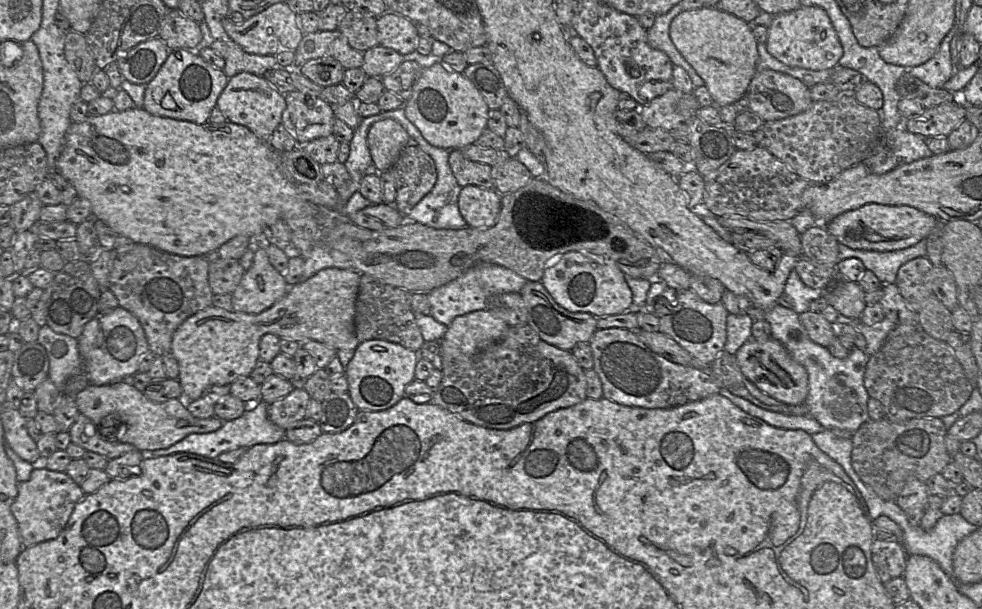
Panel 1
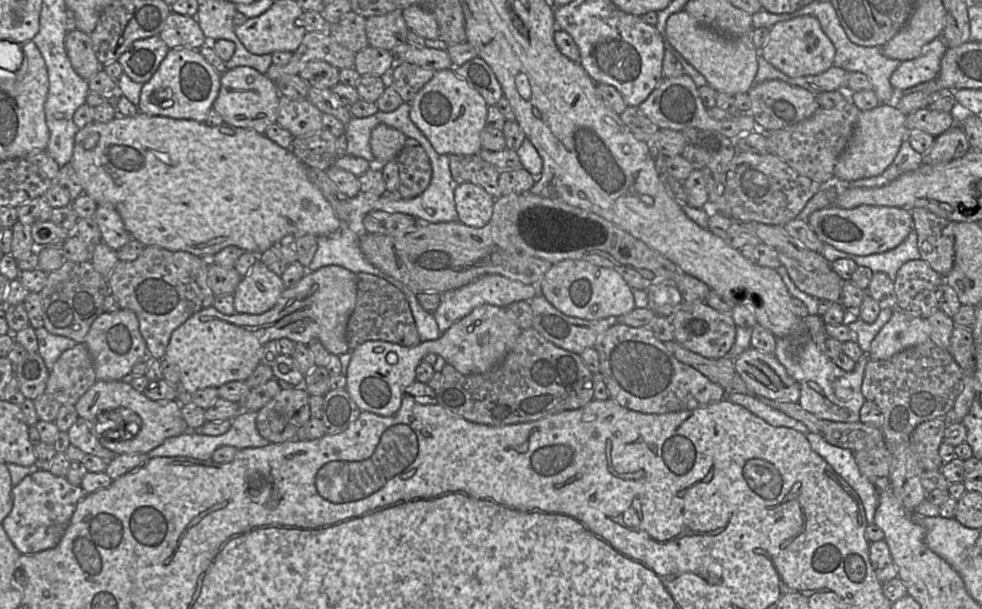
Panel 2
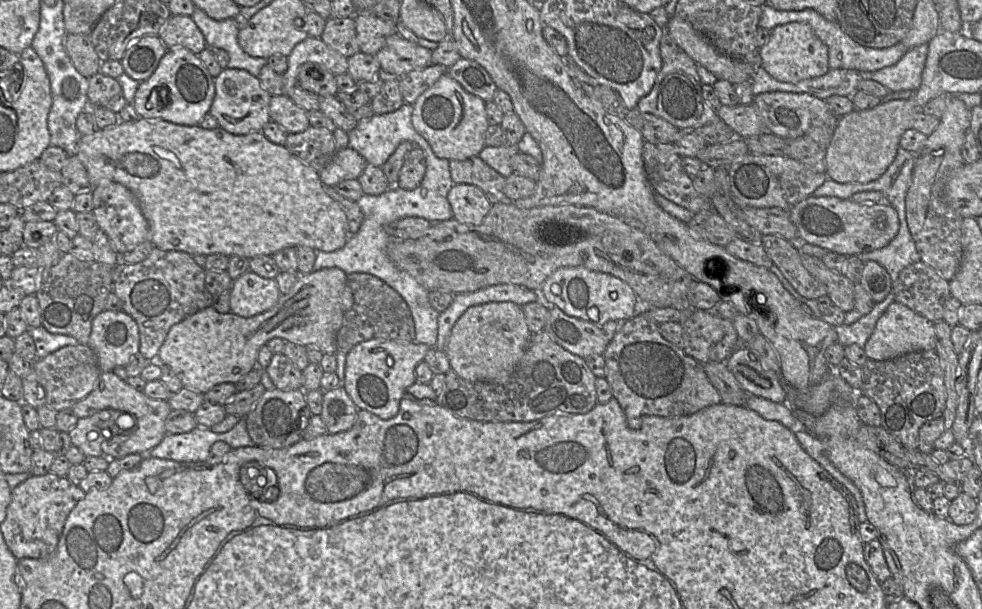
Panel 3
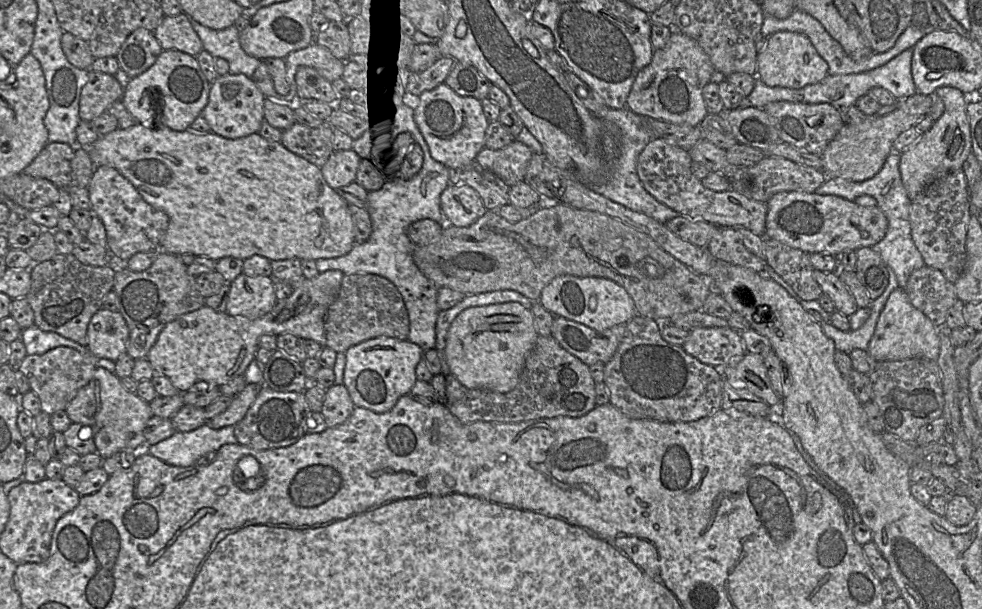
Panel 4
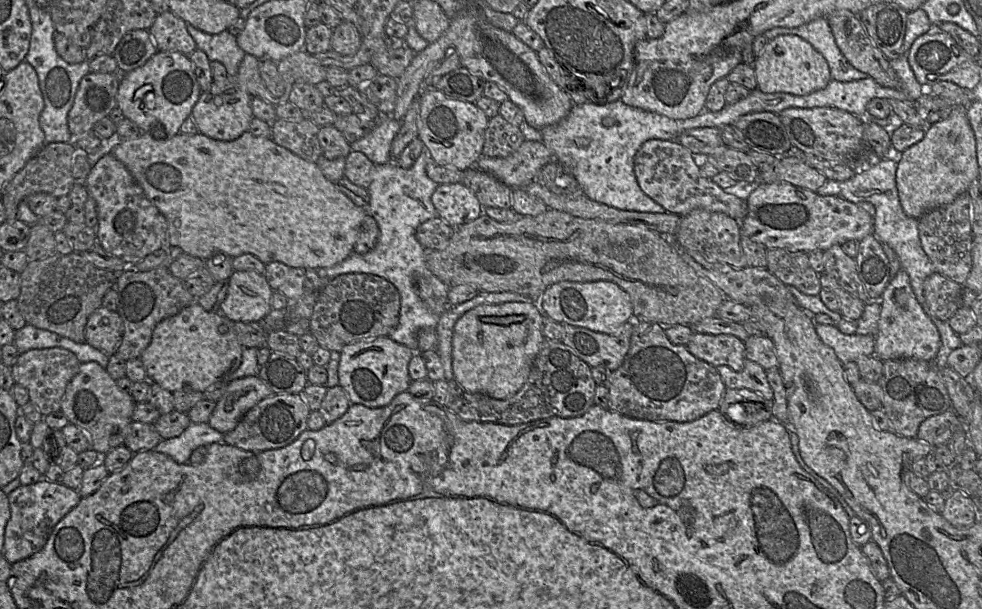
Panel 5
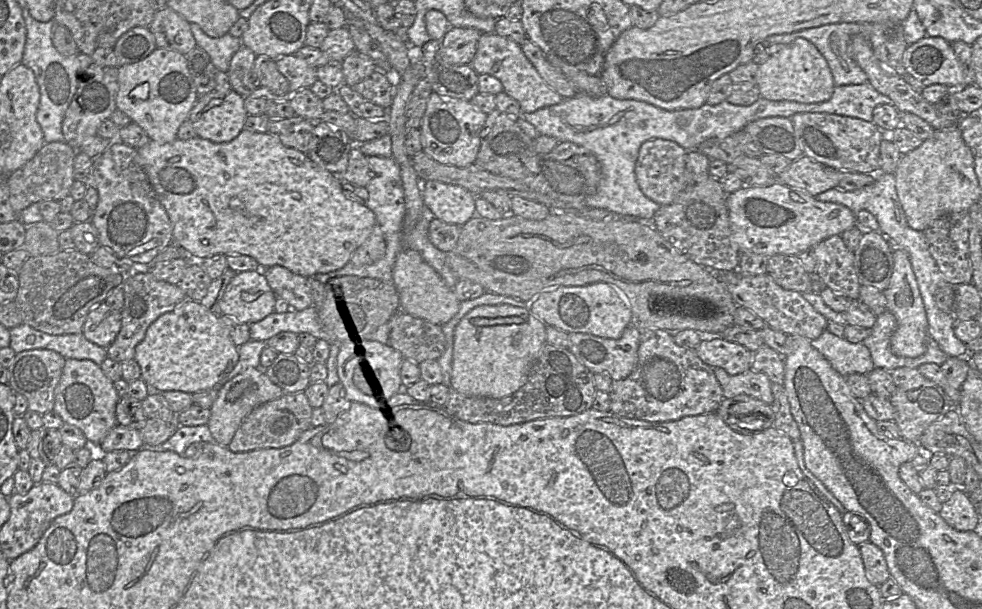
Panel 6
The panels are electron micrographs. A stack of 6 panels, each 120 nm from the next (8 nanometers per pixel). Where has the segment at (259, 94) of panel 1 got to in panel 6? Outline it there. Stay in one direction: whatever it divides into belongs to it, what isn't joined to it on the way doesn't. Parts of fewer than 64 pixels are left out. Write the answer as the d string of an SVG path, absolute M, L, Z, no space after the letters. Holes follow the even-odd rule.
M232 89L228 92L213 90L198 97L188 120L198 137L214 143L230 142L244 129L248 116L244 100Z

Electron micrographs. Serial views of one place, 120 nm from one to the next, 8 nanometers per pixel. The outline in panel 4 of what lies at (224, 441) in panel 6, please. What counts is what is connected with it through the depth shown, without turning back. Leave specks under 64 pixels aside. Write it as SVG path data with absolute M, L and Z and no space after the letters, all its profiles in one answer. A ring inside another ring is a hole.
M247 384L245 388L233 398L230 406L223 413L207 422L209 426L213 429L220 429L238 424L255 402L262 387L264 387L264 385Z

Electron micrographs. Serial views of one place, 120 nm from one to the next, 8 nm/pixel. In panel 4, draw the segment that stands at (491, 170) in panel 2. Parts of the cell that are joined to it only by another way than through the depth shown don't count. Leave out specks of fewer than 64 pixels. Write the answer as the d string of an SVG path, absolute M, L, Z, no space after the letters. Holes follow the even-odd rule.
M476 159L463 167L449 169L449 174L450 184L468 185L475 189L487 210L497 211L499 207L510 203L510 186L491 171L482 168Z

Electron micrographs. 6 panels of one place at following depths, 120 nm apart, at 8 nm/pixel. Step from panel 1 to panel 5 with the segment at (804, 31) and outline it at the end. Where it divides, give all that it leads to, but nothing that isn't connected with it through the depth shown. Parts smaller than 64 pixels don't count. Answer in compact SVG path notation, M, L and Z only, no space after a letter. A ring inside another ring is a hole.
M780 35L769 40L754 62L757 88L764 93L784 92L804 96L824 89L832 80L830 68L810 43L797 35Z

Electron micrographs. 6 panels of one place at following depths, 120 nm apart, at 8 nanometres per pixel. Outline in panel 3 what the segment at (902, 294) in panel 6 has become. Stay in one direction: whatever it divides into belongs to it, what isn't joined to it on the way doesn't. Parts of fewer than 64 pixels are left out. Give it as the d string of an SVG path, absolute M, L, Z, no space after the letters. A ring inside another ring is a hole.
M897 301L892 302L878 319L874 332L863 348L868 359L885 361L923 350L935 350L934 323Z

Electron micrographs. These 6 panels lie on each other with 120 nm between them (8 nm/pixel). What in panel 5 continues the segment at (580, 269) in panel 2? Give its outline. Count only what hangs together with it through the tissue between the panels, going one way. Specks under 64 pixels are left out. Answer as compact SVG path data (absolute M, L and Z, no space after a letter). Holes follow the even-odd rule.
M606 280L555 283L541 295L538 306L544 314L560 324L569 324L605 334L616 333L626 322L633 320L630 296L616 283Z

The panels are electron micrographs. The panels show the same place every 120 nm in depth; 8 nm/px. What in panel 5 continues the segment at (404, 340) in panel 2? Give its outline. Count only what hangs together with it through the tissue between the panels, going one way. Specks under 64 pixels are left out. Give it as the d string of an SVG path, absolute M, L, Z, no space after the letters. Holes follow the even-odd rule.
M367 273L341 274L329 280L319 292L310 319L310 333L320 347L341 353L351 343L394 333L399 324L400 307L400 293L387 279Z

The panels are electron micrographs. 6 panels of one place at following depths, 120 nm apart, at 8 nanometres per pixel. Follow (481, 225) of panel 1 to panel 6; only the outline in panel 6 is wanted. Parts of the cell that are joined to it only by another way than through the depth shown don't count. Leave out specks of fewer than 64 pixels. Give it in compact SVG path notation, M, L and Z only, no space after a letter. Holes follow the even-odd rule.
M440 181L422 182L422 197L433 217L462 226L476 213L476 196L459 185Z

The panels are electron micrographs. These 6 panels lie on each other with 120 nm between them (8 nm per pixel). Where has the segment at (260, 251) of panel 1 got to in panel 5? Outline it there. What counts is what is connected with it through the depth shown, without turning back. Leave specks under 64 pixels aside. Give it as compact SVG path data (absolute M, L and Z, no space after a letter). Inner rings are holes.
M251 270L234 271L222 313L234 322L261 322L273 309L272 295L264 275Z

